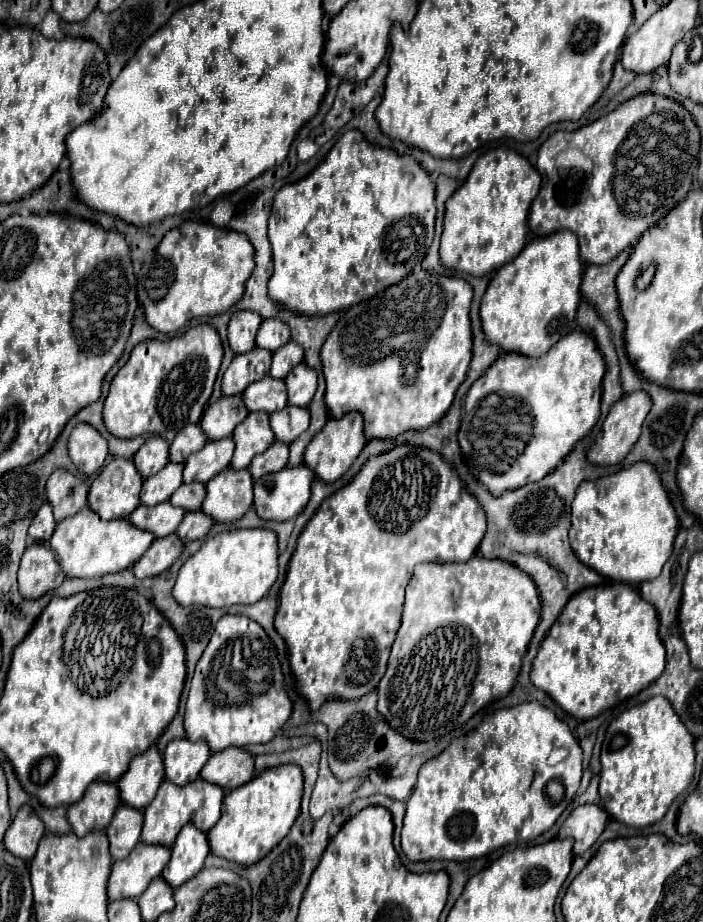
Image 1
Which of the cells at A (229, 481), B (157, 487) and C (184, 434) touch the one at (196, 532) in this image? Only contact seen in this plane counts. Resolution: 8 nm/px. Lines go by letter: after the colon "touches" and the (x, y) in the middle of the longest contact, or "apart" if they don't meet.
A: touches (208, 515)
B: apart
C: apart

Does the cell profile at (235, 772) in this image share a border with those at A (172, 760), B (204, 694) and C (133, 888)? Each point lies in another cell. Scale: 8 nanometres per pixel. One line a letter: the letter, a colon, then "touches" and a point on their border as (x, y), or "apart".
A: touches (203, 765)
B: touches (228, 746)
C: apart

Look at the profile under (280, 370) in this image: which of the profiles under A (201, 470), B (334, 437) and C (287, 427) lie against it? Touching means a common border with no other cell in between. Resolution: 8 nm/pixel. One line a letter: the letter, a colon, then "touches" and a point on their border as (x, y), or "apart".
A: apart
B: apart
C: apart

